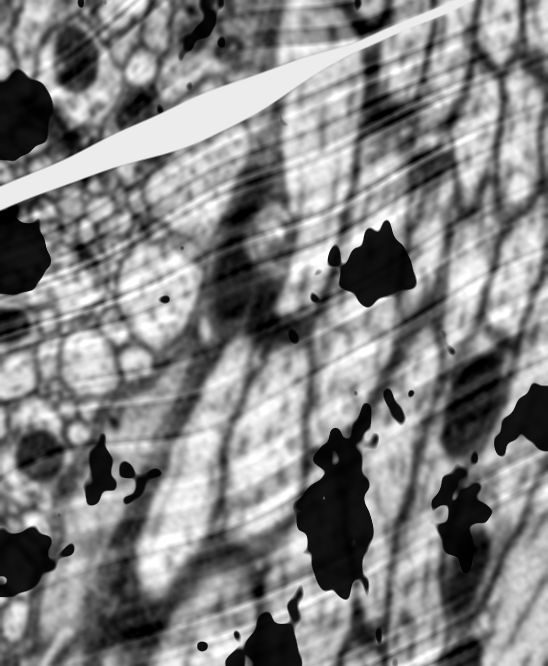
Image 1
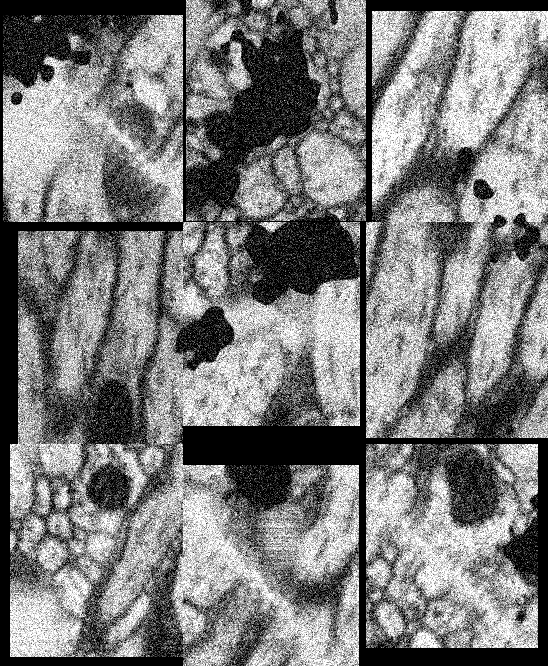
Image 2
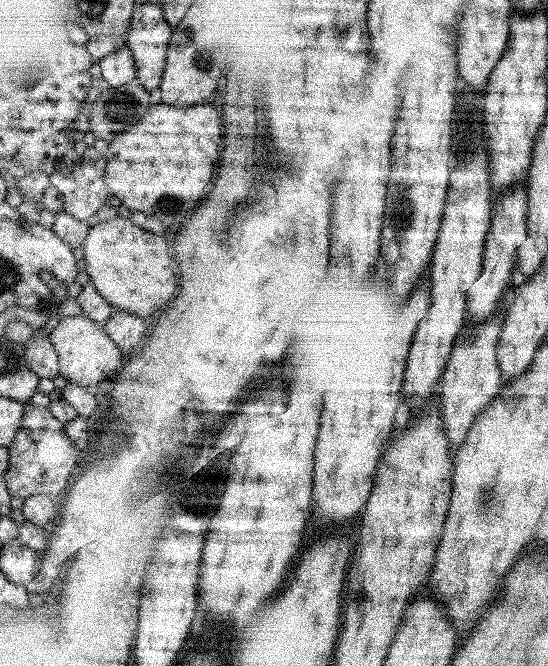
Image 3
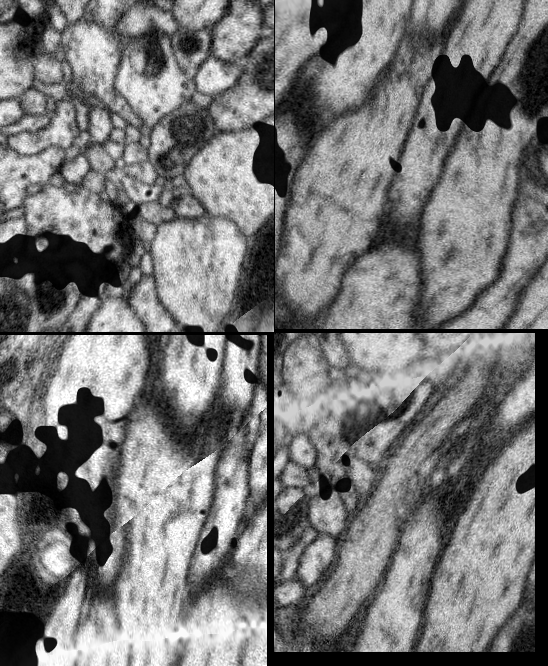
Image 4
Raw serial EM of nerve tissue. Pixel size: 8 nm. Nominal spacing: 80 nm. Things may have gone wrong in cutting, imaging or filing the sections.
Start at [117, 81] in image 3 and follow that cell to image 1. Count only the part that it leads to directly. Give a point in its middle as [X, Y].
[141, 67]

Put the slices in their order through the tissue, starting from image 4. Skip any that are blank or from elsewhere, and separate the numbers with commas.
4, 1, 2, 3

